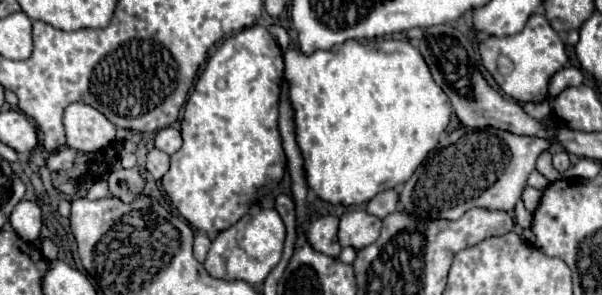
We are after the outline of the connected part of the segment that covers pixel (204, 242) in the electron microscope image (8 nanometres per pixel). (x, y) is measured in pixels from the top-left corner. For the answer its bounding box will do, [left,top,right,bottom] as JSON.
[194,234,210,262]

